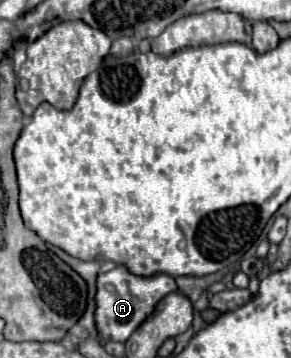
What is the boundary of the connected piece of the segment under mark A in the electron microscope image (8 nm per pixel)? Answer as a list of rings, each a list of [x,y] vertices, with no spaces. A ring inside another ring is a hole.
[[[117,266],[111,272],[99,274],[97,278],[97,310],[95,310],[95,322],[99,330],[99,340],[115,340],[115,342],[125,342],[133,330],[155,310],[157,302],[169,294],[177,292],[177,284],[171,276],[167,274],[153,274],[149,278],[137,276],[129,272],[125,266]]]

